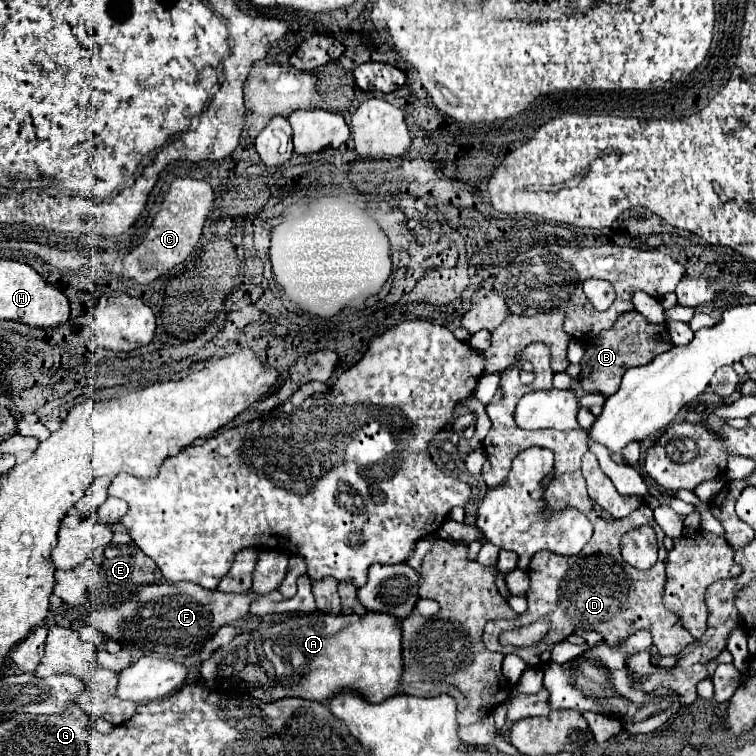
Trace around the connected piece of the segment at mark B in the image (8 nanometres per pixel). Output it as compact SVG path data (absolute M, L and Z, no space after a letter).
M632 310L622 316L618 316L612 330L600 332L596 338L592 338L586 346L584 358L582 358L582 372L580 372L580 386L586 392L598 392L604 396L612 396L620 382L622 374L630 366L642 366L654 360L658 354L670 350L674 344L670 340L666 324L650 324L646 318L642 318L640 312Z

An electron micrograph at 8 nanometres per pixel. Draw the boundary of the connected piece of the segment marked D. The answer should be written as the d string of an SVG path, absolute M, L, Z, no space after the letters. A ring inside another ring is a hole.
M570 472L570 474L562 474L562 476L558 476L558 478L554 478L554 480L552 480L552 482L550 482L550 486L548 486L548 488L546 488L546 490L544 490L544 499L545 499L546 504L547 504L547 508L543 512L544 517L552 516L555 513L563 510L567 506L578 508L578 510L580 510L580 512L584 512L584 514L586 514L586 516L588 516L588 520L590 520L590 522L592 522L592 524L594 524L594 536L592 536L592 540L590 540L590 542L588 542L588 544L586 544L586 546L584 546L584 548L582 548L582 560L578 560L578 556L556 556L556 554L554 554L554 552L548 552L548 550L542 550L542 552L536 552L536 554L534 554L534 556L532 556L532 562L530 562L530 566L528 566L528 570L530 570L530 600L528 600L528 610L526 610L526 612L524 612L524 614L522 614L522 616L520 616L520 618L518 618L518 620L498 620L498 622L490 622L490 624L486 624L486 628L484 628L484 644L486 644L486 648L488 648L488 650L494 650L494 652L500 652L500 654L518 654L518 656L520 656L520 658L522 658L522 660L524 660L524 662L526 662L526 664L528 664L528 666L544 666L544 664L546 664L546 662L548 662L548 660L550 660L550 650L552 650L552 646L554 646L554 644L558 644L558 642L560 642L560 640L564 640L564 638L566 638L566 636L568 636L568 634L572 634L572 632L574 632L574 630L576 630L576 628L582 628L582 630L596 630L596 632L600 632L600 634L602 634L602 636L604 636L604 642L608 642L608 644L610 644L610 646L614 646L614 644L618 644L618 642L620 642L620 640L624 640L624 638L626 638L626 636L628 636L628 634L632 634L632 632L636 632L636 630L650 630L650 632L652 632L652 638L654 638L654 646L656 646L656 648L658 648L658 652L660 652L660 654L662 654L662 656L672 656L672 654L678 654L678 652L682 652L682 650L684 650L684 648L686 648L686 646L688 646L688 644L692 644L692 642L694 642L694 638L692 638L692 636L690 636L690 632L688 632L688 630L686 630L686 628L684 628L684 626L682 626L682 620L680 620L680 618L678 618L678 616L676 616L676 614L674 614L674 612L670 612L670 610L668 610L668 608L666 608L666 606L664 606L664 604L662 604L662 594L664 594L664 582L666 582L666 576L664 576L664 562L662 562L662 558L664 558L664 556L666 556L666 550L664 550L664 546L662 546L662 540L664 540L664 532L662 532L662 528L660 528L660 526L658 526L658 524L656 524L656 522L654 522L654 516L652 516L652 510L650 510L650 508L648 508L648 506L646 506L646 504L644 504L644 510L642 510L642 508L640 508L640 510L636 510L636 512L634 512L634 514L632 514L632 516L628 516L628 518L622 518L622 520L616 520L616 522L606 522L606 520L602 520L602 518L600 518L600 516L596 516L596 512L594 512L594 508L592 508L592 502L590 502L590 498L588 498L588 494L586 494L586 482L584 482L584 476L582 476L582 474L580 474L580 472ZM640 524L648 524L648 526L652 526L652 528L654 528L654 530L656 530L656 536L658 536L658 544L660 544L660 556L662 556L662 558L658 558L658 562L656 562L656 564L654 564L654 566L652 566L652 568L648 568L648 570L638 570L638 568L634 568L634 566L630 566L630 564L626 564L626 562L624 562L624 560L622 560L622 554L620 554L620 538L622 538L622 536L624 536L624 534L626 534L626 532L630 532L630 530L634 530L634 528L636 528L636 526L640 526ZM538 618L548 618L548 620L550 620L550 624L552 624L552 628L550 628L550 632L548 632L548 634L546 634L546 636L544 636L544 638L542 638L542 640L540 640L540 642L538 642L538 644L534 644L534 646L526 646L526 648L514 648L514 646L502 646L502 644L496 644L496 638L498 638L498 636L500 636L500 634L502 634L502 632L504 632L504 630L512 630L512 628L516 628L516 626L524 626L524 624L530 624L530 622L536 622L536 620L538 620Z

